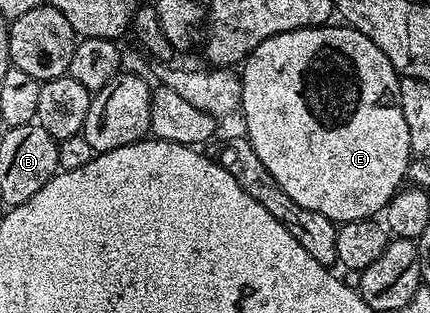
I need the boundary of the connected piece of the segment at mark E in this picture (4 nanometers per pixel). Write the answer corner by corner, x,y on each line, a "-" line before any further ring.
313,24
300,30
280,30
277,36
269,36
269,40
261,40
257,48
248,54
241,66
243,85
241,116
245,136
253,144
253,152
261,159
261,164
269,168
269,176
277,180
277,184
301,208
309,208
313,212
321,212
321,216
329,216
336,224
352,222
353,220
374,219
382,215
383,209
389,204
391,197
404,185
407,169
411,167
413,155
409,144
409,128
405,124
405,115
401,112
401,96
399,95
399,79
401,77
389,64
389,56
369,40
359,30
346,24

